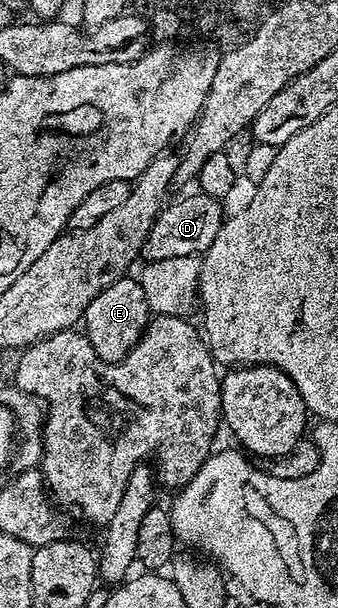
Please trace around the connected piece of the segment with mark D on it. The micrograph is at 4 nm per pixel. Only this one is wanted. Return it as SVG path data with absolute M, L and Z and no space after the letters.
M201 191L188 195L172 204L165 204L145 239L141 251L141 258L145 262L171 260L172 257L201 256L211 247L216 234L225 222L221 200L208 197Z

